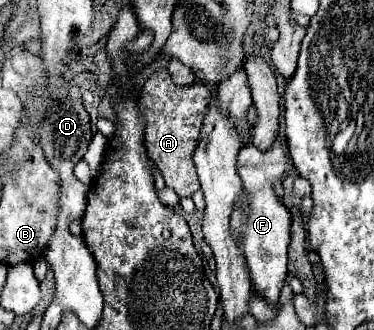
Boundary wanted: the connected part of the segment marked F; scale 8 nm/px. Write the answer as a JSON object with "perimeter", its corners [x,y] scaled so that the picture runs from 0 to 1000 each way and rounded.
{"perimeter":[[[738,424],[733,448],[701,461],[679,436],[658,436],[636,461],[631,509],[652,558],[652,600],[663,612],[663,636],[631,630],[620,648],[620,697],[636,715],[636,739],[658,776],[658,800],[668,818],[668,842],[679,861],[679,879],[695,885],[717,921],[738,921],[749,879],[759,867],[759,848],[770,836],[765,824],[765,758],[775,733],[775,642],[759,630],[759,618],[743,606],[733,582],[733,552],[754,539],[754,521],[765,515],[765,455],[754,448],[754,430]]]}

